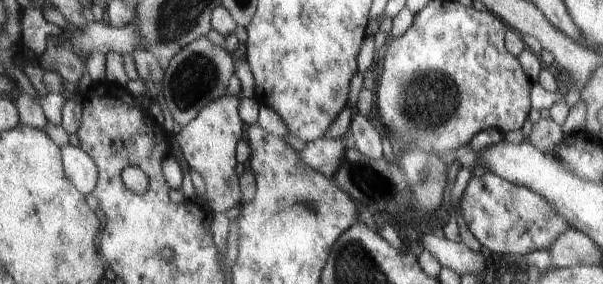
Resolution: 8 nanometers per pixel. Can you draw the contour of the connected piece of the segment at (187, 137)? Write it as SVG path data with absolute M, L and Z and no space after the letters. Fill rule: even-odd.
M238 97L215 99L201 109L200 115L192 123L174 136L188 166L198 172L206 184L207 205L211 210L224 214L242 203L241 167L236 150L241 137L246 135L247 126L241 120L239 105Z

